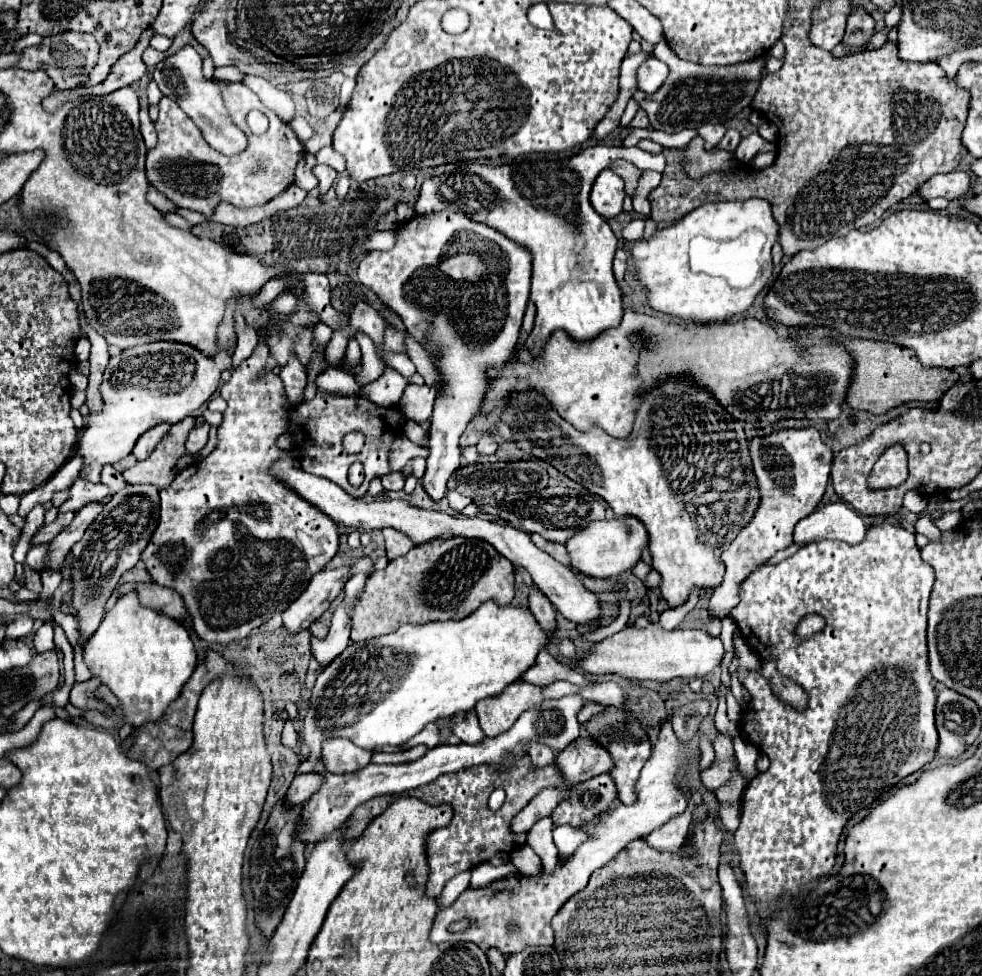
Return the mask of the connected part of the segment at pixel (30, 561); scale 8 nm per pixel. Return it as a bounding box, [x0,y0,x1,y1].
[25,543,49,571]

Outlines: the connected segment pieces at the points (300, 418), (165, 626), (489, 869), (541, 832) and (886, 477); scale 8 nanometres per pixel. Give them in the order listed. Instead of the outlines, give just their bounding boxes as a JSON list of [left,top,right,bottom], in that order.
[[289,392,403,498],[83,592,197,728],[471,862,517,888],[527,816,559,872],[869,444,907,490]]

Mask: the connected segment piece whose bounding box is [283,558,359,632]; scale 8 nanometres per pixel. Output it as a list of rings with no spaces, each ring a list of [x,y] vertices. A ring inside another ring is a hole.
[[[351,558],[351,564],[345,564],[335,570],[317,572],[305,592],[283,612],[283,626],[289,632],[301,632],[309,628],[321,614],[329,608],[329,604],[339,596],[345,582],[349,580],[349,570],[359,558]]]

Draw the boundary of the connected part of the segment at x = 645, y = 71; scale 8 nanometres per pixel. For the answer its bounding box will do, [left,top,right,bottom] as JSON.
[637,56,667,94]

